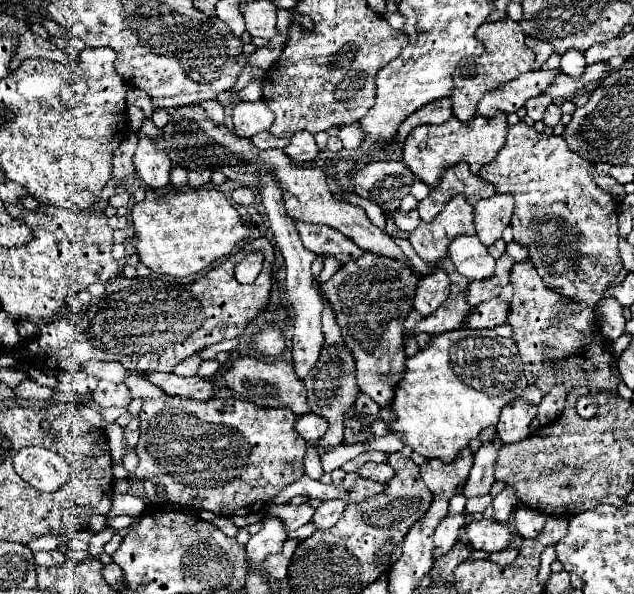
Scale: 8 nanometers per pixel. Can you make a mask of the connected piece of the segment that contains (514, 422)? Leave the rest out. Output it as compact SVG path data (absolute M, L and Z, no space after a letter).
M526 386L524 392L508 402L500 414L498 436L504 444L516 444L530 436L530 422L538 412L538 404L542 400L542 392L536 386Z

